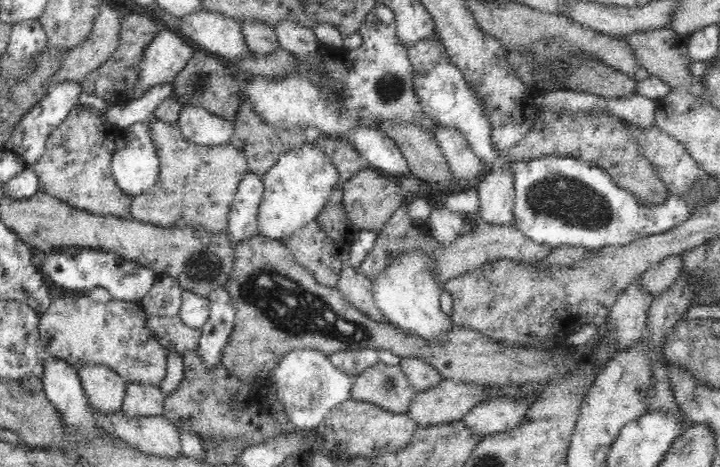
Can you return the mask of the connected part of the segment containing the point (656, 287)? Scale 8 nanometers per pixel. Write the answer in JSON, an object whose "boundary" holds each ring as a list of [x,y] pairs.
{"boundary":[[[683,254],[664,258],[662,262],[658,263],[644,272],[640,279],[641,289],[649,292],[652,297],[666,292],[682,276],[682,268],[684,268]]]}

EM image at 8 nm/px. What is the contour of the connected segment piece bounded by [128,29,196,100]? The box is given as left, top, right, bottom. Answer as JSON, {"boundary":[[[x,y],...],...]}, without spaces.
{"boundary":[[[170,29],[160,31],[143,52],[137,87],[129,92],[129,100],[140,98],[152,86],[171,83],[195,51],[196,48],[180,33]]]}

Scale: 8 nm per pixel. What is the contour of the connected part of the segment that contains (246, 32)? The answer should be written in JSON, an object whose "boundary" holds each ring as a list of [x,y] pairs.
{"boundary":[[[244,20],[244,22],[240,22],[240,26],[249,50],[255,56],[266,56],[279,48],[274,26],[255,20]]]}

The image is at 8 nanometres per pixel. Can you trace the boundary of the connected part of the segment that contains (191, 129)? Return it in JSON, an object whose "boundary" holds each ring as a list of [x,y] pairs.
{"boundary":[[[184,104],[180,110],[178,126],[184,139],[196,145],[213,146],[230,143],[234,135],[234,122],[216,116],[200,106]]]}

